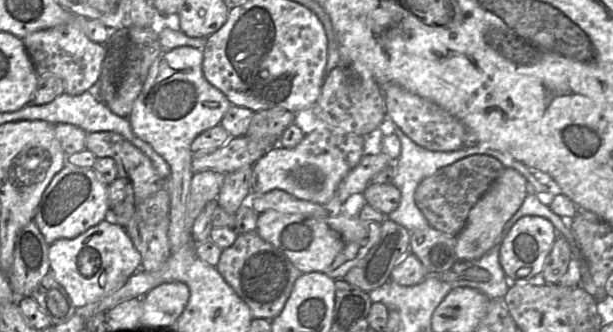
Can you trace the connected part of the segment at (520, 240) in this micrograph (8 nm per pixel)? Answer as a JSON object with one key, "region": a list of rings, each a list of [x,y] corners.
{"region":[[[526,215],[516,221],[500,244],[499,261],[511,282],[528,283],[534,277],[540,277],[547,256],[549,255],[556,239],[556,228],[547,219],[540,216]]]}

